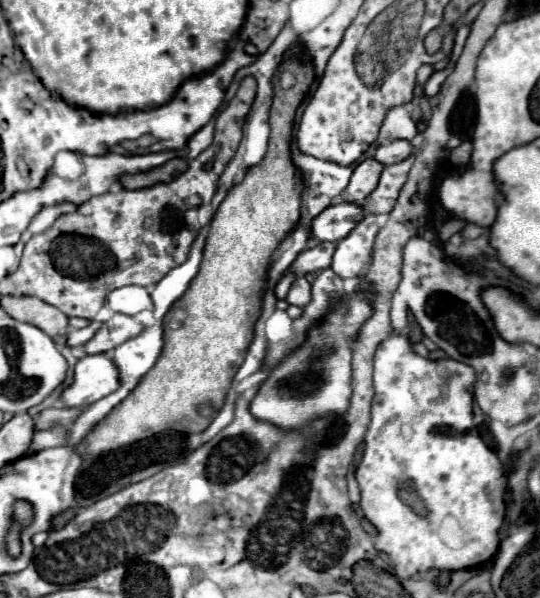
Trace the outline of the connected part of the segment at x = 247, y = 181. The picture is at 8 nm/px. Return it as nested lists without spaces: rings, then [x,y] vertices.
[[[299,43],[287,51],[287,57],[283,61],[283,67],[291,71],[297,79],[293,89],[281,89],[279,83],[275,83],[275,99],[271,107],[271,137],[269,137],[269,149],[263,161],[255,167],[251,167],[241,183],[235,183],[229,189],[229,195],[219,205],[215,217],[209,225],[209,235],[205,239],[203,259],[201,267],[191,281],[185,295],[179,299],[179,303],[185,303],[185,317],[179,321],[177,329],[171,329],[169,323],[165,325],[165,345],[163,351],[153,365],[153,369],[141,379],[141,383],[129,393],[127,399],[123,399],[89,435],[85,435],[85,443],[77,445],[77,451],[81,451],[81,457],[97,457],[101,453],[107,453],[111,449],[119,449],[125,445],[133,445],[141,439],[149,439],[163,431],[179,431],[185,435],[201,433],[217,415],[221,409],[225,395],[231,387],[233,375],[237,373],[237,367],[241,367],[245,359],[245,351],[253,339],[253,323],[259,317],[261,311],[261,291],[263,291],[263,279],[267,271],[267,263],[271,253],[277,249],[277,245],[285,239],[285,235],[297,225],[297,219],[301,217],[301,195],[305,189],[305,183],[301,179],[299,171],[293,171],[291,161],[291,133],[293,133],[293,119],[299,103],[303,101],[305,93],[309,91],[311,83],[315,81],[315,69],[313,59],[307,53],[305,45]]]

